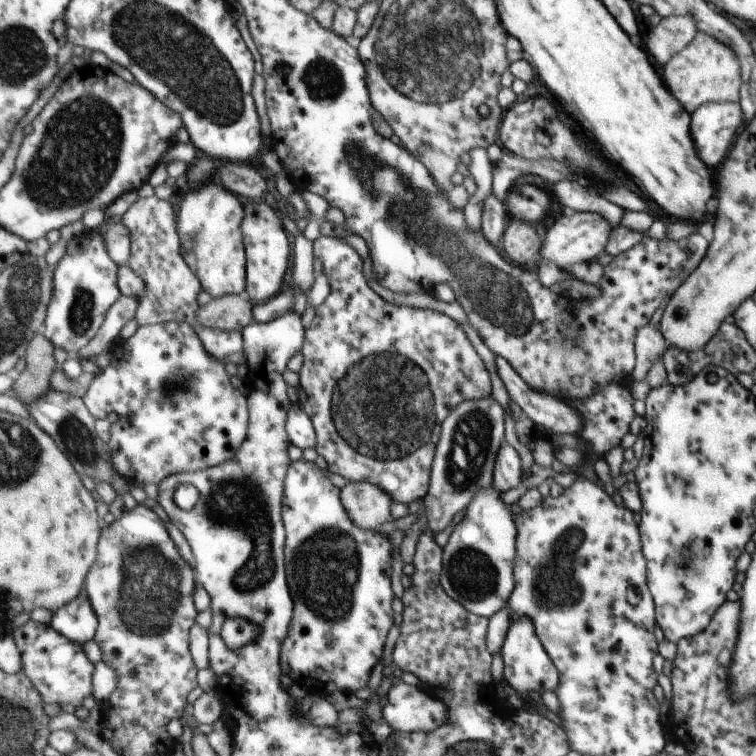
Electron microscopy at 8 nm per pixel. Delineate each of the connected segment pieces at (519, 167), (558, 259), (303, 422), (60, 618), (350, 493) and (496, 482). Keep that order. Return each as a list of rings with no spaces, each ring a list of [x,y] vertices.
[[[502,151],[499,160],[492,164],[492,192],[496,199],[503,204],[508,198],[508,192],[513,182],[526,172],[526,160],[510,154],[509,151]]]
[[[566,211],[556,216],[548,225],[544,233],[544,244],[541,246],[542,259],[549,260],[558,268],[563,269],[571,264],[594,260],[604,250],[613,226],[597,213],[582,213]]]
[[[291,404],[288,408],[284,431],[288,436],[289,444],[297,448],[313,449],[316,443],[316,434],[314,433],[310,418],[305,411],[296,404]]]
[[[83,593],[64,607],[58,608],[49,624],[72,641],[83,644],[87,640],[94,640],[98,627],[98,614],[90,598]]]
[[[353,481],[345,484],[340,488],[339,497],[340,502],[343,504],[352,523],[366,531],[375,531],[380,524],[383,524],[383,522],[393,520],[389,513],[389,504],[391,504],[391,502],[393,503],[393,501],[387,494],[381,492],[379,488],[368,482]]]
[[[505,440],[500,444],[492,468],[492,486],[494,490],[501,493],[515,488],[521,482],[522,473],[517,451]]]

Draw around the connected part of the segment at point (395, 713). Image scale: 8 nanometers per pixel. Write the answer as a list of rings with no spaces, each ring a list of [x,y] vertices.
[[[407,688],[403,696],[391,696],[389,702],[397,702],[399,708],[383,708],[385,722],[393,730],[435,730],[447,718],[447,708],[441,700],[429,698],[417,688]]]

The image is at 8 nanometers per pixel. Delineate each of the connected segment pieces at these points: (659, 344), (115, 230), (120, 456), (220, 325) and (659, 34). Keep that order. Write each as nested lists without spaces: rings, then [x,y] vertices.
[[[647,324],[637,329],[634,336],[636,363],[632,370],[632,380],[644,380],[644,376],[647,374],[647,370],[651,368],[651,364],[661,361],[666,347],[667,344],[657,326]]]
[[[105,221],[100,227],[94,229],[94,232],[100,233],[103,237],[111,258],[119,266],[128,264],[132,251],[132,242],[129,229],[122,222],[113,224]]]
[[[171,321],[168,323],[157,323],[156,325],[139,326],[131,337],[124,340],[121,356],[115,356],[104,369],[100,370],[83,399],[96,419],[117,418],[111,424],[109,440],[114,466],[120,475],[138,486],[144,486],[145,484],[160,485],[167,477],[171,477],[174,474],[195,473],[215,465],[220,465],[222,462],[233,458],[234,452],[245,438],[245,426],[247,426],[248,421],[245,398],[237,392],[237,389],[231,388],[229,378],[225,376],[225,370],[223,370],[223,363],[220,363],[207,353],[203,344],[199,344],[196,332],[193,332],[193,327],[187,323]]]
[[[239,295],[212,297],[196,314],[204,326],[222,331],[239,331],[255,322],[253,303]]]
[[[689,15],[662,17],[659,23],[649,28],[647,50],[659,62],[665,64],[676,52],[691,42],[696,22]]]

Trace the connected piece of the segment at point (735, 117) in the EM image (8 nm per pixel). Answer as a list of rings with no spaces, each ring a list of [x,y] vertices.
[[[739,102],[705,103],[693,112],[693,138],[697,138],[697,150],[701,150],[701,158],[705,158],[709,166],[719,164],[731,148],[735,130],[741,124],[739,105]]]

